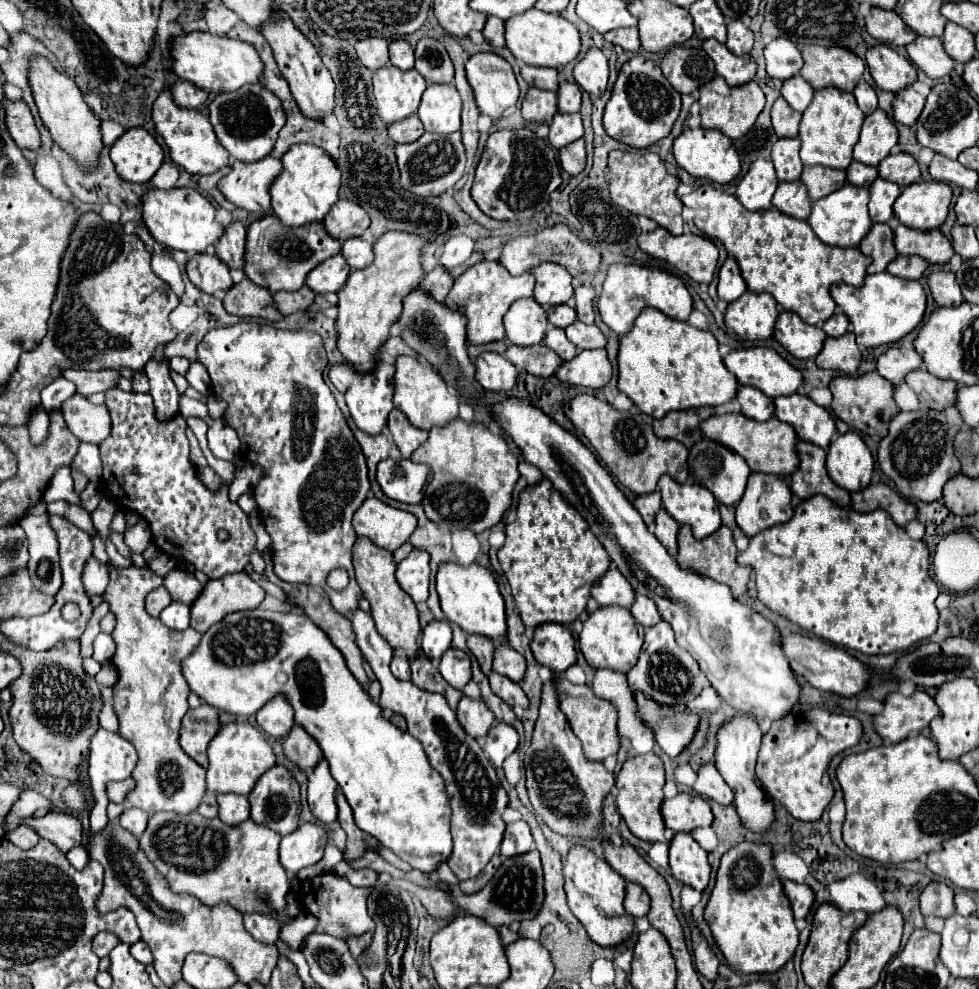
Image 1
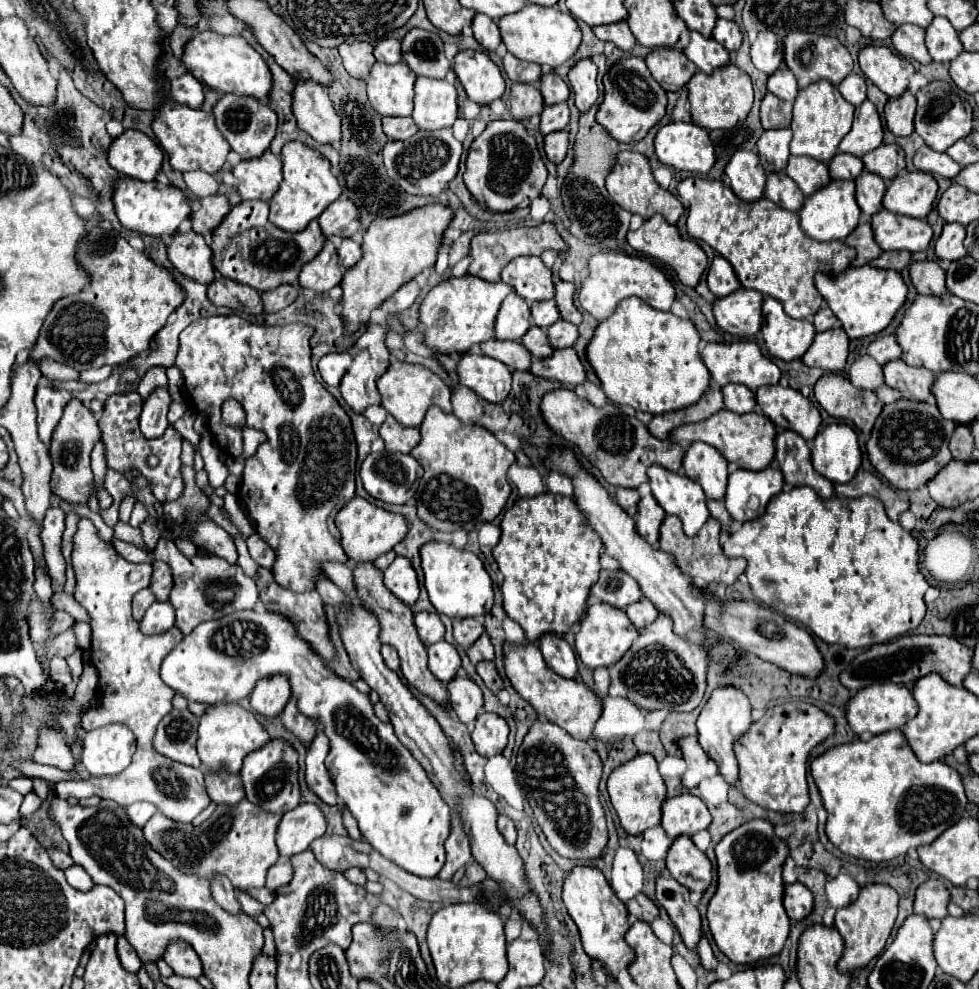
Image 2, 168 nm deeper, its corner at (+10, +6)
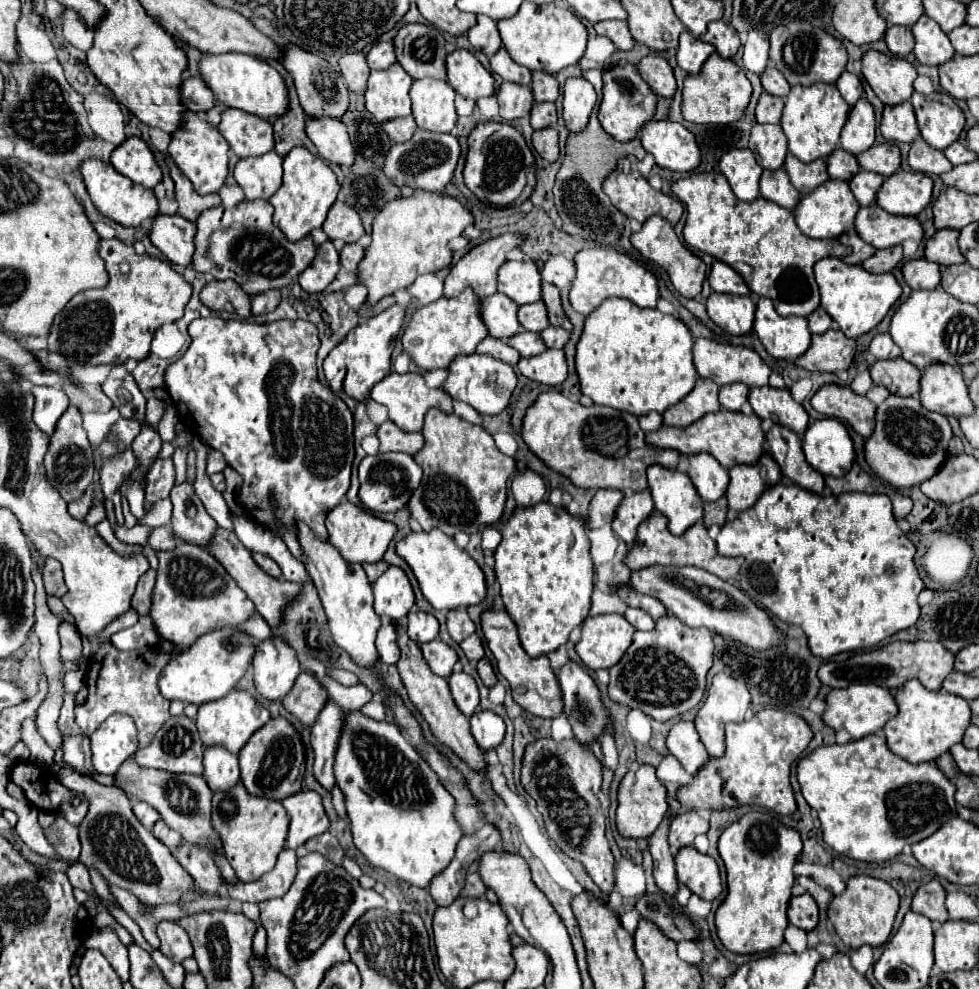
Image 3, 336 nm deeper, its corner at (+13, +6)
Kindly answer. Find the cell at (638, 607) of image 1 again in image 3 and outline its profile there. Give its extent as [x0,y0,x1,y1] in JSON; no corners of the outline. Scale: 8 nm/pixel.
[625,608,655,630]

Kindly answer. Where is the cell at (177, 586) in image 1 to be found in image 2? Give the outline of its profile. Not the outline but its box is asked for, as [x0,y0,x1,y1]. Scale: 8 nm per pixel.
[150,560,174,600]

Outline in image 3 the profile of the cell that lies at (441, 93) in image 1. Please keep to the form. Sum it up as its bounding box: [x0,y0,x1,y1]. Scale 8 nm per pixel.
[411,80,457,132]

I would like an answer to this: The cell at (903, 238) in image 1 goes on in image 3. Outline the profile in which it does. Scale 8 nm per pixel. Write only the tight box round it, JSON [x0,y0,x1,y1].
[855,204,923,248]

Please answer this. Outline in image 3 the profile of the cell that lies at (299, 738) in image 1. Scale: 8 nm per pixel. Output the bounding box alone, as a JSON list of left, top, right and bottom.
[283,672,329,726]

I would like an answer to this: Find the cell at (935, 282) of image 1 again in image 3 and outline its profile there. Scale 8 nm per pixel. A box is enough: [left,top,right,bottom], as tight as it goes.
[903,258,941,290]

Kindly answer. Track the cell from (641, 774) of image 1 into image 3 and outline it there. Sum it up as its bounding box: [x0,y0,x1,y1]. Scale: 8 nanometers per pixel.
[617,766,667,838]

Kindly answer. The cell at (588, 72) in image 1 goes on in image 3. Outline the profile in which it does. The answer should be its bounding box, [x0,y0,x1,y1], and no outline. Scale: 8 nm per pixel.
[563,78,597,134]

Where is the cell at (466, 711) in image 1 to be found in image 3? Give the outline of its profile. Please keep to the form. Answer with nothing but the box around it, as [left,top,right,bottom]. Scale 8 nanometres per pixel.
[449,672,479,718]

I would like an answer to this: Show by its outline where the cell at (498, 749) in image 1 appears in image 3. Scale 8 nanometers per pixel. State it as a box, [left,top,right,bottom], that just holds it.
[471,710,505,750]

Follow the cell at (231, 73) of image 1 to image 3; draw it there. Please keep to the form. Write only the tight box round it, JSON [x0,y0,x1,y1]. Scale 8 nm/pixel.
[201,54,289,120]

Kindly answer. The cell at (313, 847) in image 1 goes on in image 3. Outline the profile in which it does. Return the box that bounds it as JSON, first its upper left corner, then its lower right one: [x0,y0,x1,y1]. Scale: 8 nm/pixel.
[283,790,329,850]

